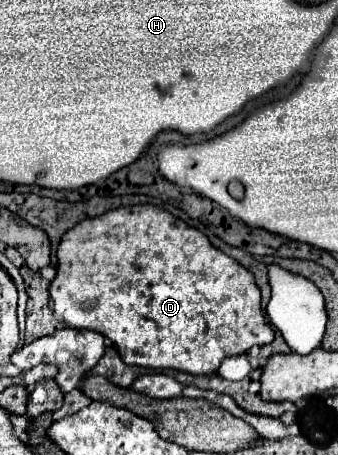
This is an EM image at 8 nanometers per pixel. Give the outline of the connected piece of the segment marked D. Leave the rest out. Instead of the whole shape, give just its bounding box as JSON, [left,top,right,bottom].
[49,205,273,375]

